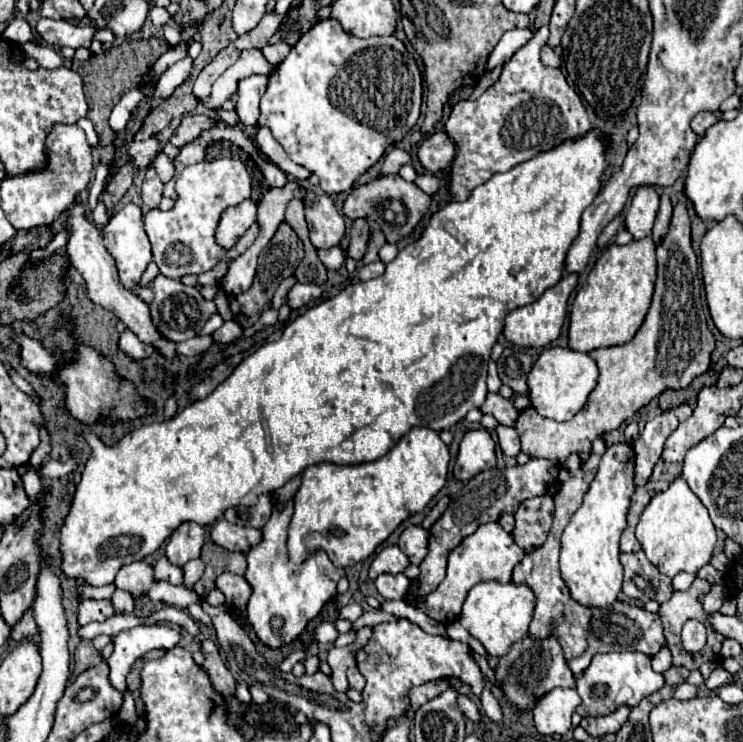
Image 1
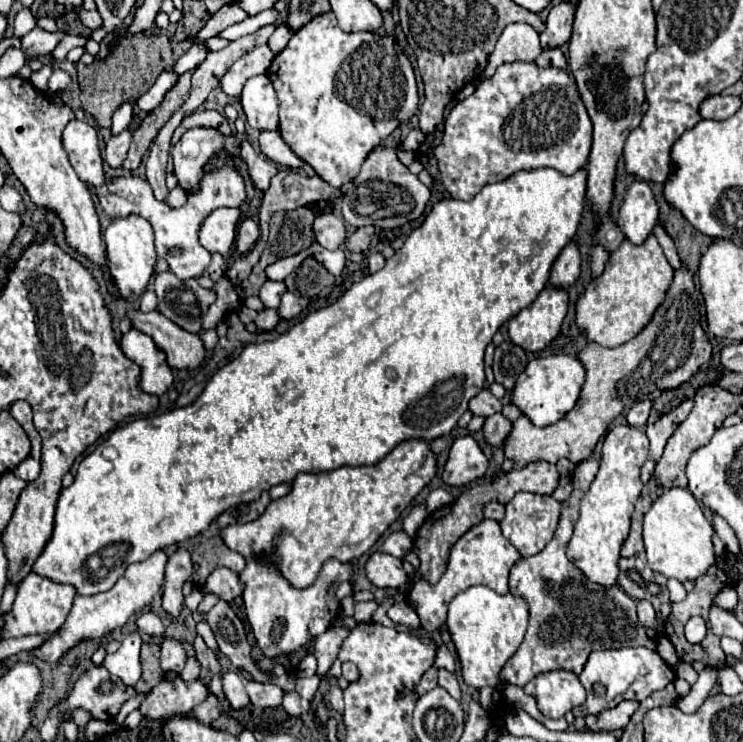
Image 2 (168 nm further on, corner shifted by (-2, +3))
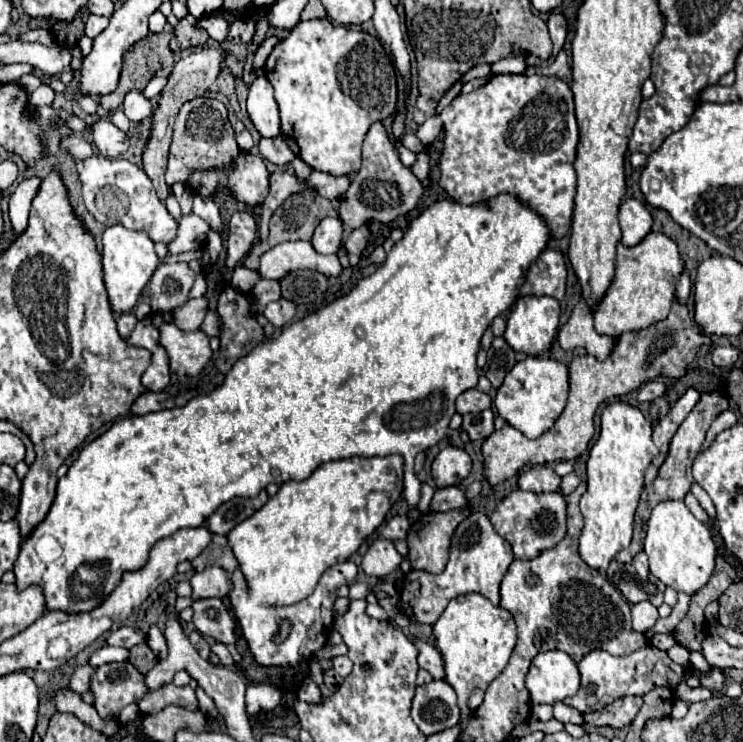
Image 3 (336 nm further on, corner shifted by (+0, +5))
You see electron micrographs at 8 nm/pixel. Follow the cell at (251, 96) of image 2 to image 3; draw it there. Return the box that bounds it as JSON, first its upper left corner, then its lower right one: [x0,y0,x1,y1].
[248,75,280,137]

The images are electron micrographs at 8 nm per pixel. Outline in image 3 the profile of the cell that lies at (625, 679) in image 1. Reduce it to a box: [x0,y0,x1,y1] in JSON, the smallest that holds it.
[564,645,724,713]

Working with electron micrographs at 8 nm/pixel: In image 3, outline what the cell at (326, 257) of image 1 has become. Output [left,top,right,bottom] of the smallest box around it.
[258,241,342,279]

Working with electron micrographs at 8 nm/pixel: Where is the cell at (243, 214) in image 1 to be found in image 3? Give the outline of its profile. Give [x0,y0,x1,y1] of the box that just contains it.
[168,215,210,255]

